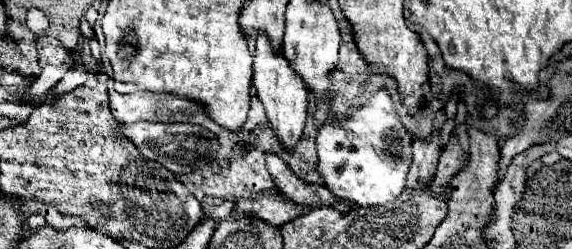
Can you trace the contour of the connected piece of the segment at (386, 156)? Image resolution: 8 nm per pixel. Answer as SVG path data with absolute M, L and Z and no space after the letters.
M380 87L368 103L352 107L352 115L346 119L320 125L316 151L318 173L338 199L350 199L362 207L384 205L394 201L406 187L406 175L412 163L412 137L402 125L388 89Z

